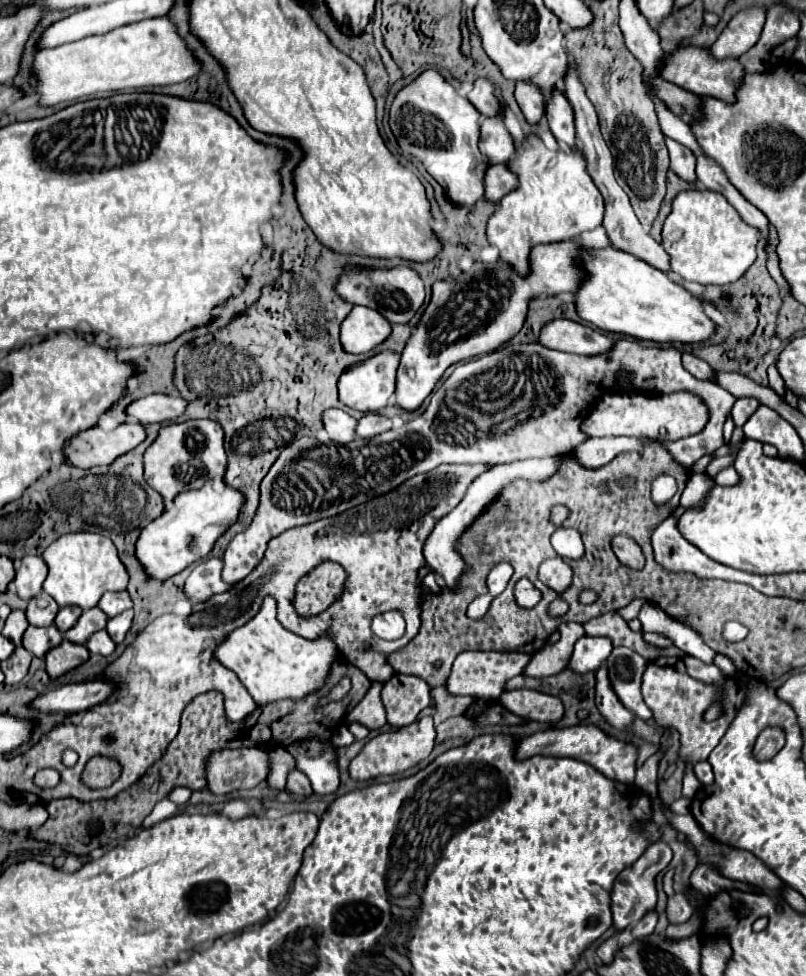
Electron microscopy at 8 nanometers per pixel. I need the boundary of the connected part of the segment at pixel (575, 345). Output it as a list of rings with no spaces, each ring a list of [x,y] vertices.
[[[554,319],[546,323],[540,329],[538,343],[548,349],[576,355],[592,355],[592,353],[598,355],[612,347],[612,341],[606,335],[602,335],[592,327],[574,323],[570,319]]]

